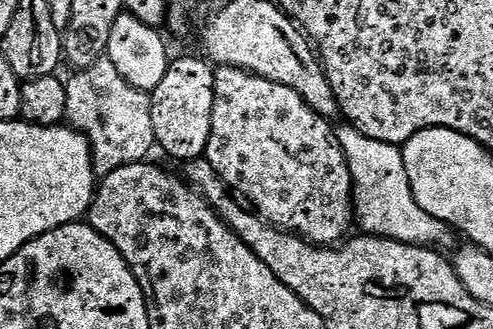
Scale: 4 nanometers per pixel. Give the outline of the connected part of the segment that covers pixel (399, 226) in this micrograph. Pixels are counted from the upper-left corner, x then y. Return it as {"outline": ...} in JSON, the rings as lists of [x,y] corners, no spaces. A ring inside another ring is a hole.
{"outline":[[[350,123],[338,126],[337,136],[351,172],[355,221],[358,228],[360,225],[363,228],[360,230],[364,234],[388,241],[438,247],[447,251],[447,248],[454,243],[455,237],[457,238],[456,230],[441,219],[433,219],[433,215],[429,215],[429,211],[425,211],[421,203],[413,199],[413,191],[409,187],[409,175],[405,175],[402,148],[398,145],[381,143],[377,139],[369,139]]]}

